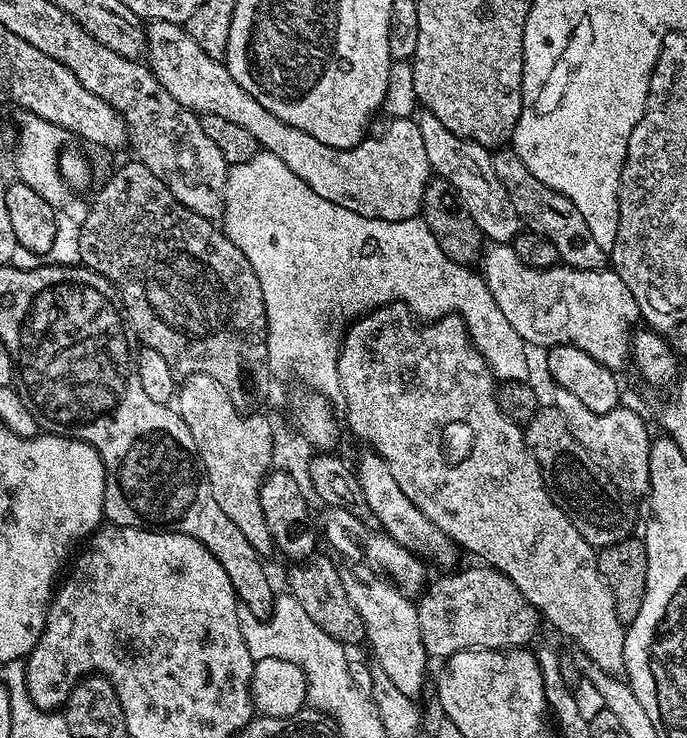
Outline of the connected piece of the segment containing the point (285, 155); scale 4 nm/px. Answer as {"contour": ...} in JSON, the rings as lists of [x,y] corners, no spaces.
{"contour":[[[161,20],[151,21],[146,28],[146,63],[149,69],[156,75],[158,82],[182,102],[191,112],[203,114],[218,114],[218,118],[226,118],[229,122],[234,122],[242,126],[256,139],[257,145],[263,151],[274,154],[314,190],[314,194],[319,194],[321,198],[326,198],[326,202],[334,202],[346,210],[350,210],[359,216],[365,216],[371,220],[415,220],[420,216],[422,206],[422,194],[426,194],[428,181],[432,179],[434,173],[430,166],[430,158],[426,158],[426,146],[422,146],[422,132],[418,130],[415,119],[393,119],[388,125],[389,128],[381,134],[377,140],[365,138],[353,148],[335,148],[326,146],[318,138],[306,134],[304,129],[295,128],[270,114],[264,106],[259,105],[257,100],[250,98],[234,78],[230,78],[230,70],[221,61],[210,58],[194,38],[190,38],[187,27]]]}

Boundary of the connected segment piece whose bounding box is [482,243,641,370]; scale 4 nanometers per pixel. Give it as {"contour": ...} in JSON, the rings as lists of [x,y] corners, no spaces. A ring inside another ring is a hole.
{"contour":[[[489,243],[483,249],[482,275],[494,302],[498,302],[498,310],[506,317],[506,322],[518,330],[525,345],[537,344],[541,350],[547,350],[559,344],[573,344],[578,350],[586,350],[590,358],[602,362],[602,366],[613,370],[630,360],[632,351],[633,328],[632,323],[641,319],[640,308],[634,302],[634,294],[626,290],[626,282],[618,278],[618,274],[611,270],[578,270],[567,266],[554,268],[531,268],[518,262],[518,254],[514,254],[511,243]]]}

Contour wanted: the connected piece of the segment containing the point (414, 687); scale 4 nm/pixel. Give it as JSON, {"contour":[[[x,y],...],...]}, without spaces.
{"contour":[[[345,571],[343,573],[344,589],[360,619],[363,639],[368,639],[368,644],[372,647],[372,652],[376,655],[377,662],[380,663],[377,664],[379,671],[384,672],[386,678],[390,678],[390,682],[394,682],[394,686],[398,686],[398,690],[402,690],[402,694],[413,698],[419,697],[419,692],[424,688],[424,675],[428,672],[430,657],[422,642],[416,604],[405,596],[391,580],[379,574],[371,575],[367,576],[364,572],[358,573],[357,576],[352,572]]]}

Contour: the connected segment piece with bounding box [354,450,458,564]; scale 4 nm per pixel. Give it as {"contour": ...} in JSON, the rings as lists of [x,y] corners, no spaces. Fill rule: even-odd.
{"contour":[[[371,450],[365,452],[360,465],[357,463],[354,471],[360,477],[362,494],[370,510],[376,515],[377,525],[387,532],[390,538],[394,538],[403,548],[408,548],[412,553],[428,558],[433,548],[442,563],[450,563],[455,558],[456,552],[458,553],[457,545],[448,539],[446,533],[438,530],[438,526],[434,526],[434,522],[430,522],[426,514],[422,514],[422,510],[418,510],[418,506],[414,506],[414,502],[410,502],[410,498],[402,494],[402,490],[398,490],[398,482],[394,482],[394,474],[390,474],[390,468],[386,466],[384,459]]]}

